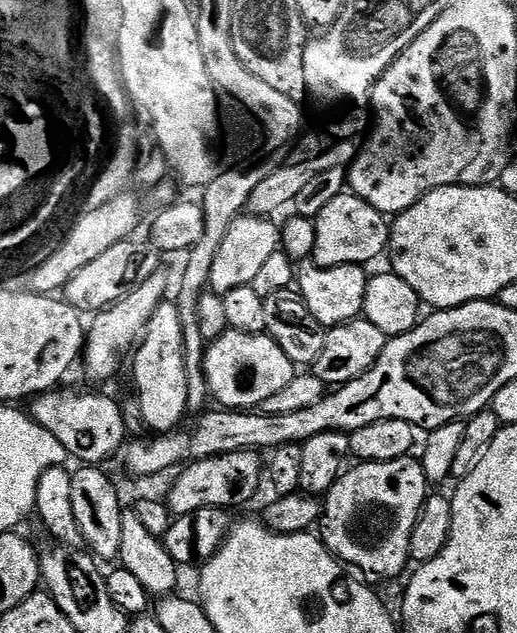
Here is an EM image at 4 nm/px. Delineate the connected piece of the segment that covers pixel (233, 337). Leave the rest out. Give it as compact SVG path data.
M227 329L215 342L205 347L205 372L209 397L219 407L249 411L261 407L268 396L288 388L296 373L294 361L269 334L245 334Z

